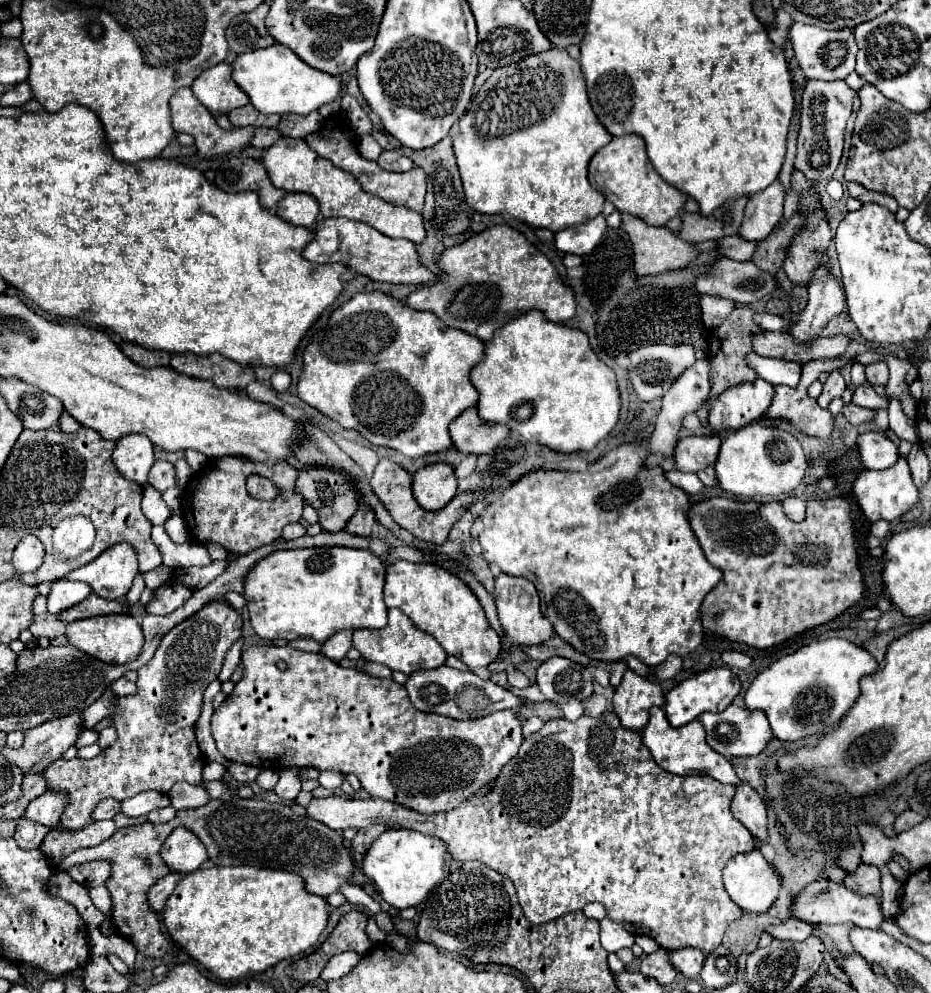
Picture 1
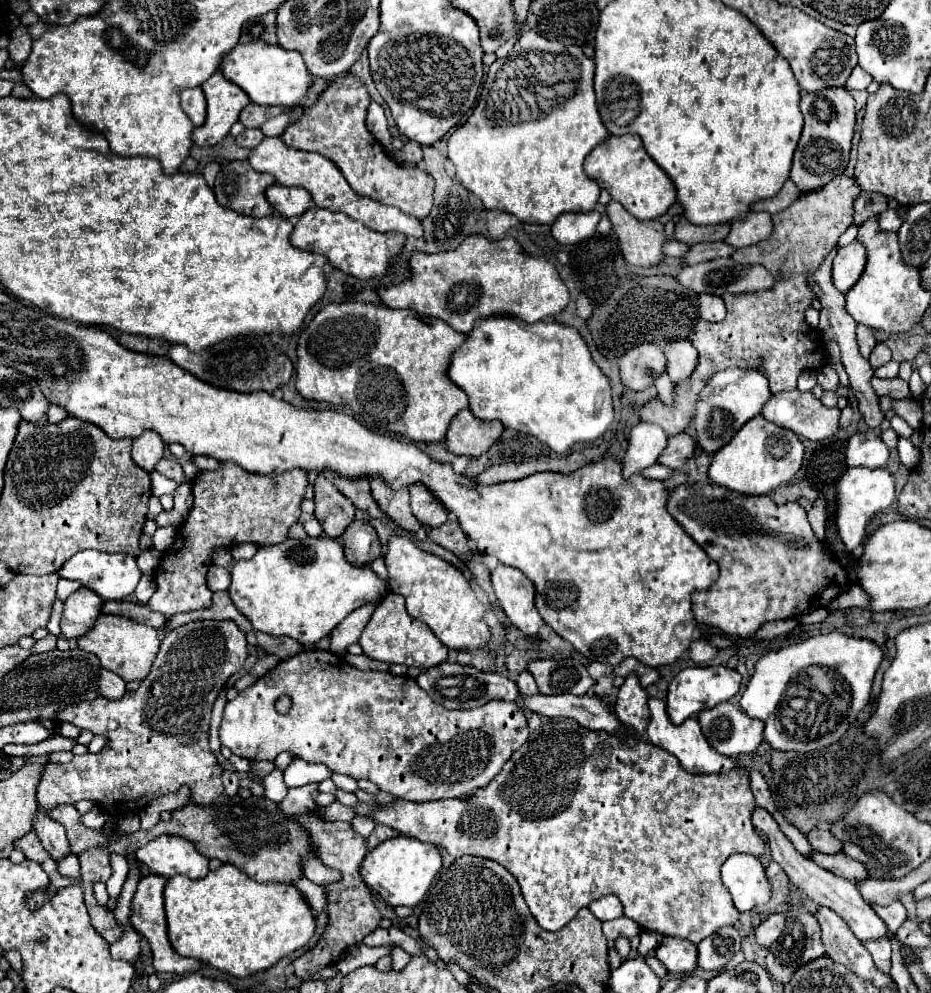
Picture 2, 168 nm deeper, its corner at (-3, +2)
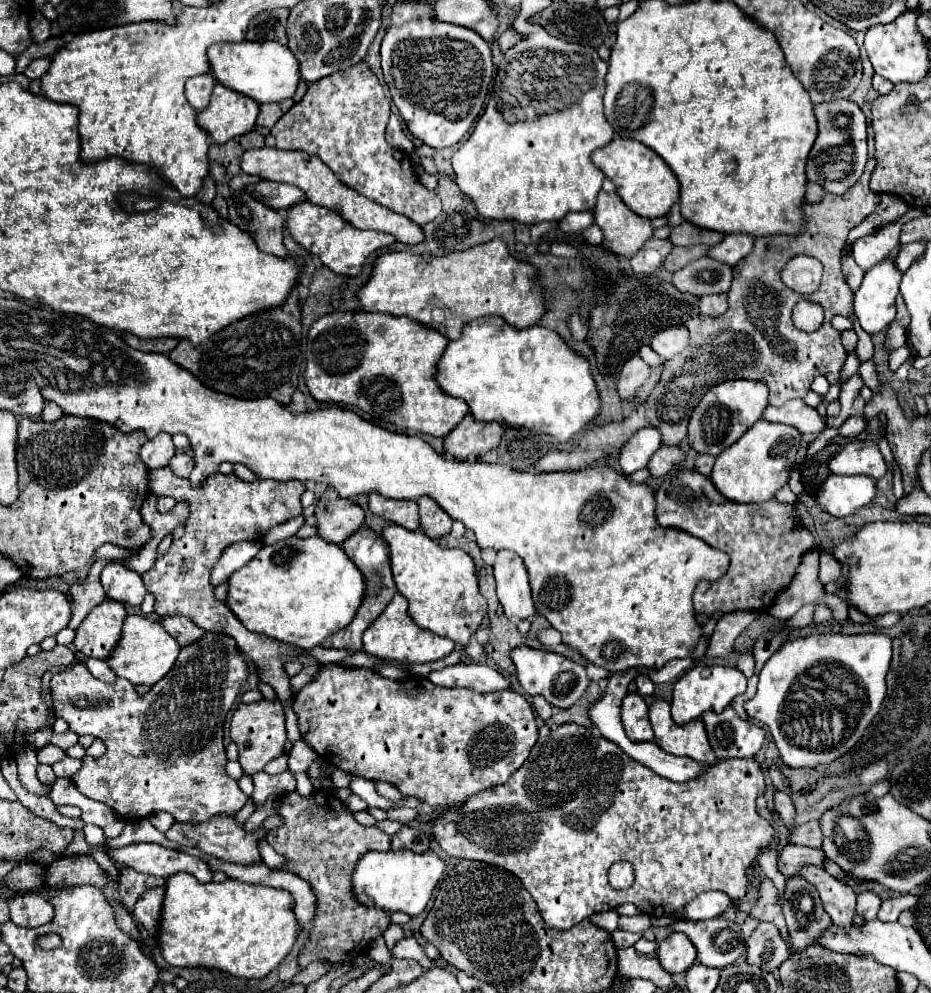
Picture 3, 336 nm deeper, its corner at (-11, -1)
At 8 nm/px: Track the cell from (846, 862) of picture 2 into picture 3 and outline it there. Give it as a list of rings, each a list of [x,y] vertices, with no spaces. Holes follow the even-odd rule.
[[[786,845],[778,857],[778,869],[782,871],[784,877],[800,875],[800,869],[804,865],[814,865],[824,869],[824,863],[826,863],[826,855],[822,849],[810,849],[800,845]]]

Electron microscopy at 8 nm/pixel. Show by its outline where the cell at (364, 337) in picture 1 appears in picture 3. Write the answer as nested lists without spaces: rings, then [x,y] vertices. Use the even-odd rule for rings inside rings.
[[[346,311],[328,313],[320,317],[308,331],[306,343],[306,385],[316,401],[352,405],[368,413],[382,423],[396,425],[398,429],[426,433],[432,437],[446,437],[462,419],[470,407],[464,399],[446,395],[436,381],[436,367],[450,341],[440,331],[430,329],[408,317],[394,317],[388,313]]]

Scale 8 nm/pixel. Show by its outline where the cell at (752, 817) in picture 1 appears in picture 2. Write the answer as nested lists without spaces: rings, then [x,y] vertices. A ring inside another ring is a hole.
[[[756,808],[754,810],[754,816],[752,816],[752,824],[756,830],[760,830],[766,838],[768,838],[768,846],[770,846],[770,852],[772,852],[772,858],[782,866],[782,870],[788,874],[788,878],[796,884],[796,888],[808,896],[814,904],[822,904],[822,906],[828,906],[832,908],[838,916],[844,918],[844,922],[852,928],[854,936],[858,940],[870,940],[870,938],[888,938],[886,934],[886,924],[882,922],[882,918],[872,910],[872,906],[868,902],[864,902],[860,890],[858,890],[858,884],[850,882],[850,880],[844,880],[844,878],[836,878],[832,872],[820,868],[818,864],[814,864],[810,858],[804,858],[800,852],[796,852],[796,848],[792,846],[792,842],[788,842],[788,838],[784,838],[784,834],[780,832],[778,824],[774,822],[774,818],[764,812],[762,808]]]

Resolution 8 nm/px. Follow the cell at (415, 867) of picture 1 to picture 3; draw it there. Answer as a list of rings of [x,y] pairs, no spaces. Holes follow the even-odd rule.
[[[410,849],[400,851],[386,851],[386,853],[366,853],[356,869],[352,879],[352,889],[362,905],[380,907],[388,913],[404,911],[408,915],[418,915],[426,909],[430,895],[444,873],[444,859],[438,857],[434,851],[414,853]]]

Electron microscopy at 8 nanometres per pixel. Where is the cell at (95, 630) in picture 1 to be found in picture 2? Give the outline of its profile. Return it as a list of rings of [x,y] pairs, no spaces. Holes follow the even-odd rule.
[[[102,614],[96,620],[96,626],[78,640],[78,646],[82,650],[88,650],[88,652],[96,654],[100,664],[106,670],[124,678],[124,682],[132,682],[132,680],[140,682],[148,676],[148,672],[152,668],[152,662],[154,662],[154,658],[160,650],[160,638],[158,638],[158,630],[152,628],[152,626],[132,622],[124,616]]]

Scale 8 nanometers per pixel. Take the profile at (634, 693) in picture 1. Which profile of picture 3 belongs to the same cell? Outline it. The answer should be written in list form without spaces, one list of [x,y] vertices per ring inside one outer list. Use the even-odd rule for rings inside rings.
[[[628,693],[622,701],[622,723],[632,741],[652,741],[654,731],[648,719],[648,705],[640,693]]]

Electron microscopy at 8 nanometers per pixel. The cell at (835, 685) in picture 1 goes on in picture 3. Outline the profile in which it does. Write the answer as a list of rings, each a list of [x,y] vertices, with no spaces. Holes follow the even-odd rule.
[[[826,633],[826,635],[810,635],[806,639],[796,639],[796,641],[786,641],[768,661],[766,665],[762,667],[760,671],[760,681],[758,681],[758,691],[756,691],[756,697],[752,701],[748,701],[744,705],[746,713],[750,719],[754,721],[760,721],[766,725],[766,729],[770,731],[778,751],[780,751],[780,757],[782,761],[788,765],[788,767],[816,767],[820,763],[828,763],[840,755],[844,755],[848,749],[852,749],[858,739],[864,735],[866,727],[870,725],[870,721],[874,719],[874,715],[878,713],[882,701],[884,701],[884,695],[886,695],[886,673],[888,673],[888,667],[890,667],[890,659],[892,659],[892,643],[890,643],[890,637],[884,635],[884,633],[876,633],[876,635],[842,635],[842,633]]]

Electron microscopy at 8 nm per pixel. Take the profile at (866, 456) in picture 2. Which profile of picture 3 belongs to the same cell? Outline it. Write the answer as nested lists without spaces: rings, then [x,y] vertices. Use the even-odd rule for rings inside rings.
[[[850,441],[832,461],[830,471],[836,475],[870,475],[870,477],[884,477],[886,475],[886,461],[878,451],[874,441]]]

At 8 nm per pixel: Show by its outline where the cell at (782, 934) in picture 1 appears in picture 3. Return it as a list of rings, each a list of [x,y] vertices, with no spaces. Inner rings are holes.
[[[760,923],[748,939],[746,961],[764,971],[778,969],[788,959],[788,945],[774,923]]]

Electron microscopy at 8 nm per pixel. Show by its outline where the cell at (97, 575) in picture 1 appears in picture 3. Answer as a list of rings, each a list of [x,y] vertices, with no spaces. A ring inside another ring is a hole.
[[[118,561],[106,563],[100,579],[108,599],[114,599],[126,605],[140,605],[146,595],[142,577],[136,571],[128,569],[124,563],[118,563]]]

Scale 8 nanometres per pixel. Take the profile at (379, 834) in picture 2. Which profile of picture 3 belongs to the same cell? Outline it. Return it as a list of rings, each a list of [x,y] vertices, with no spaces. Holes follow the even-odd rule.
[[[402,825],[402,829],[392,835],[392,849],[412,849],[416,853],[424,853],[430,849],[432,835],[424,827],[410,827]]]

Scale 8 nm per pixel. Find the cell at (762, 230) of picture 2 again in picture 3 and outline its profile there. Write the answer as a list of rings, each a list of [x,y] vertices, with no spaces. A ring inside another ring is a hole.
[[[730,233],[724,237],[724,241],[720,245],[714,245],[710,247],[710,257],[712,259],[718,259],[718,261],[724,261],[728,265],[736,265],[740,259],[744,259],[752,247],[754,247],[754,239],[752,235],[746,235],[746,233]]]

